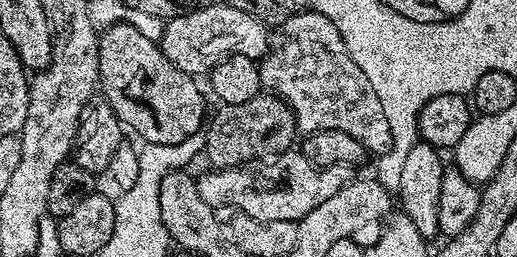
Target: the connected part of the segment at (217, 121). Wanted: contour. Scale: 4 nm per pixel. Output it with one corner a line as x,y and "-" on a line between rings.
266,90
260,91
258,96
254,96
253,98
249,98
249,102
237,102
236,104
224,104
222,107
218,109
220,112
216,114
215,117
210,117
209,123
205,128
206,135
206,147
205,147
205,156
208,156
211,159
210,167
212,169
217,168
237,168
240,166
250,165
252,162
259,162
255,160
263,160
268,156
268,158
274,158
277,156
282,156
284,152
288,151
292,147
291,143
294,142
295,136
297,140
297,129
295,126
295,115
293,114
293,110
288,106
288,104
283,101
280,96
276,96

